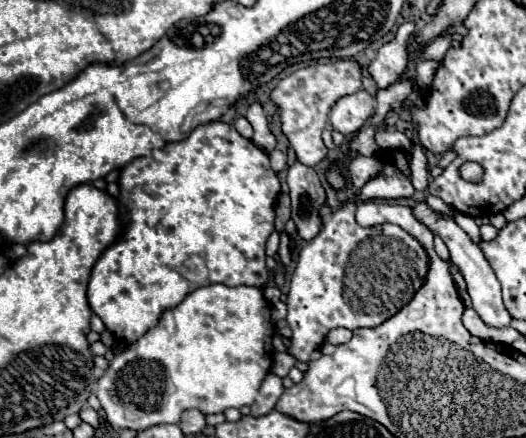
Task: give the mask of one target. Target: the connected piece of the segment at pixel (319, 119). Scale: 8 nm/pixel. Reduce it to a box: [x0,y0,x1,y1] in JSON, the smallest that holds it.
[271,60,363,166]

